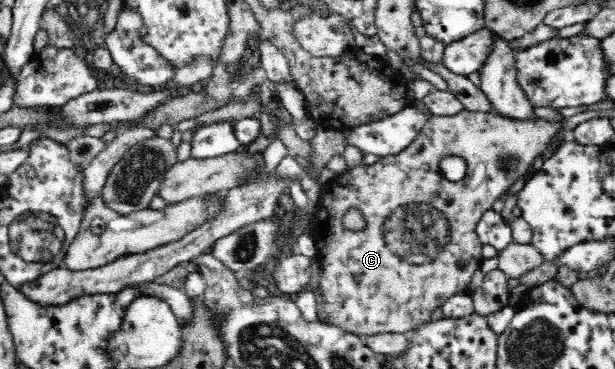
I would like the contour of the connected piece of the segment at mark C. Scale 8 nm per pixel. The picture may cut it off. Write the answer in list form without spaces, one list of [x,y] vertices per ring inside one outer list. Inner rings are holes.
[[[463,109],[453,116],[432,115],[421,134],[405,150],[402,150],[398,154],[381,157],[381,161],[376,164],[354,168],[354,170],[346,172],[342,178],[335,178],[326,183],[322,188],[319,198],[319,212],[317,213],[316,220],[317,228],[313,234],[317,247],[317,256],[320,258],[323,268],[323,274],[319,282],[325,295],[325,304],[318,305],[318,316],[323,314],[328,315],[331,318],[330,323],[342,327],[348,333],[354,333],[364,338],[373,334],[407,333],[418,330],[421,326],[431,322],[430,314],[432,314],[436,308],[440,307],[443,310],[444,319],[459,319],[474,313],[473,296],[476,292],[472,290],[470,283],[472,282],[474,273],[478,270],[483,260],[483,245],[475,231],[477,222],[484,212],[492,209],[492,204],[494,204],[500,196],[504,196],[506,192],[514,192],[515,189],[523,185],[524,182],[533,175],[537,165],[542,160],[540,156],[546,153],[546,150],[549,150],[550,153],[550,146],[554,144],[556,136],[558,136],[560,132],[564,132],[564,121],[566,121],[566,118],[565,120],[558,120],[558,122],[556,122],[556,120],[538,118],[537,116],[532,116],[528,119],[516,119],[495,112],[469,112],[466,109]],[[450,154],[463,156],[466,161],[468,161],[468,165],[470,165],[468,176],[466,176],[462,182],[449,182],[439,173],[440,158],[444,158],[444,156]],[[352,207],[361,210],[367,220],[367,227],[361,231],[349,231],[341,223],[343,214]]]

